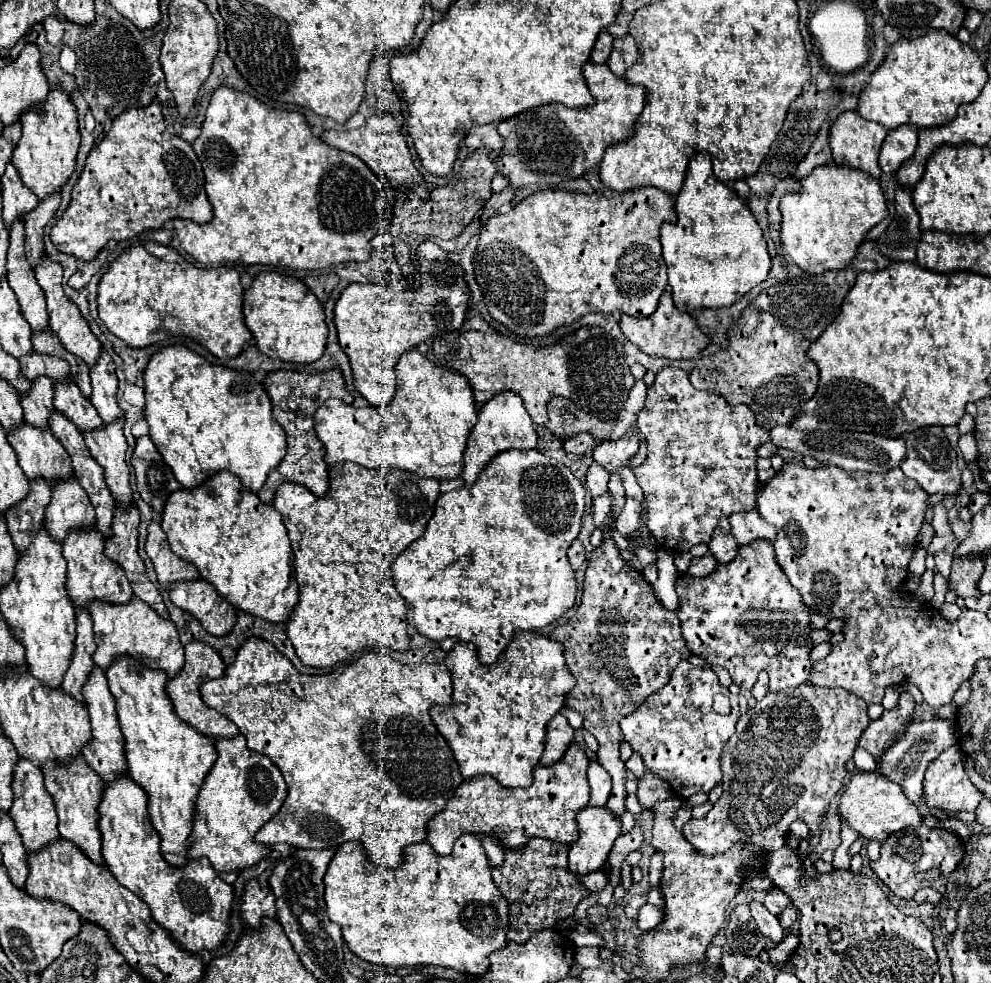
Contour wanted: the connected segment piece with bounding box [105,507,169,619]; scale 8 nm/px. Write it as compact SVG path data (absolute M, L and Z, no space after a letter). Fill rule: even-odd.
M115 507L115 519L113 519L115 535L105 541L105 555L121 565L121 569L125 571L125 575L133 587L133 593L141 601L149 603L149 607L153 607L155 613L169 619L167 607L163 603L159 591L155 589L155 585L149 581L143 559L137 553L137 537L139 537L137 529L139 529L137 507L131 507L131 511Z

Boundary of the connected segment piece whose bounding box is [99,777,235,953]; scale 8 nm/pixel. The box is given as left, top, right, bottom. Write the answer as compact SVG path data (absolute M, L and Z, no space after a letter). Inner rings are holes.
M119 777L111 785L105 785L105 795L99 805L99 831L103 839L103 859L113 877L141 897L147 907L151 909L151 917L155 923L163 925L169 931L171 939L187 953L201 953L201 951L217 951L229 935L229 919L231 919L231 905L233 905L233 887L227 885L219 873L207 863L207 859L189 861L183 869L169 865L159 853L159 835L153 829L147 813L147 795L145 791L129 777Z

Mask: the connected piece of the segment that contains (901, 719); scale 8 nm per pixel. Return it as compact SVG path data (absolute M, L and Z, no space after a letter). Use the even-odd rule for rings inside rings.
M907 689L899 691L899 709L897 711L885 711L881 719L871 721L869 727L863 731L859 747L867 749L875 759L891 747L895 735L901 735L907 727L907 717L915 713L915 701L909 697Z

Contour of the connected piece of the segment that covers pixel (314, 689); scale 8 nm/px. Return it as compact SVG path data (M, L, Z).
M247 639L247 643L243 643L243 647L239 647L235 663L231 663L225 669L225 675L221 679L207 681L201 685L201 697L203 697L205 705L215 709L217 713L225 715L227 719L231 719L239 727L241 735L247 739L247 747L251 751L267 755L281 769L281 773L285 777L287 799L285 799L281 811L259 829L259 833L255 835L257 843L265 843L265 845L287 843L287 845L301 847L301 849L337 849L341 843L359 841L365 847L367 857L377 867L391 867L391 869L395 869L403 863L403 851L407 845L421 843L425 839L427 821L433 815L437 815L439 811L443 811L443 807L447 805L451 795L455 795L455 789L463 783L463 775L457 767L453 753L449 751L445 739L439 735L437 727L431 723L431 717L429 717L429 709L433 705L449 705L451 703L451 693L453 693L451 675L449 675L445 665L435 665L435 663L403 665L403 663L399 663L383 653L369 651L363 657L359 657L355 661L355 665L341 667L341 669L331 671L327 675L301 675L299 671L295 671L295 667L291 665L291 661L287 657L283 657L275 647L271 647L271 643L267 643L263 639Z

